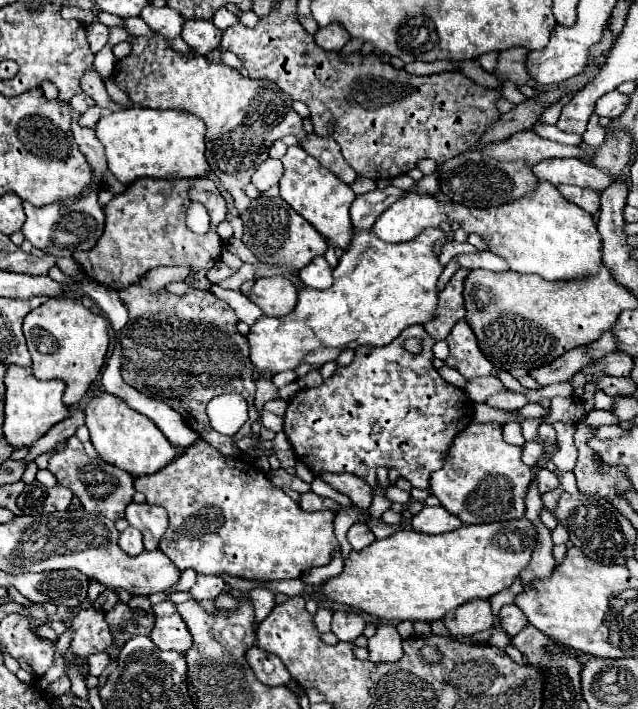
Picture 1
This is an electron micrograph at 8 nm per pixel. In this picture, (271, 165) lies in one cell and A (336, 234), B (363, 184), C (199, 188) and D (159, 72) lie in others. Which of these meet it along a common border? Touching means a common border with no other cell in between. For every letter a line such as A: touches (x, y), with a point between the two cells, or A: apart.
A: touches (283, 171)
B: apart
C: apart
D: touches (257, 168)

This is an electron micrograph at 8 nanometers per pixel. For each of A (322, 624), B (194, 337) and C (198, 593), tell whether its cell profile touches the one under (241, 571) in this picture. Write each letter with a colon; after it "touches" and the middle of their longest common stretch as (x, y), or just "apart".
A: apart
B: touches (219, 451)
C: touches (209, 574)

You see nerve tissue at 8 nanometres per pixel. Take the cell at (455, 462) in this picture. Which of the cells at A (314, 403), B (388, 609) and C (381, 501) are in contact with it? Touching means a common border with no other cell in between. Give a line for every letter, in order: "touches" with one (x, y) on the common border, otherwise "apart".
A: touches (447, 454)
B: touches (476, 523)
C: apart

